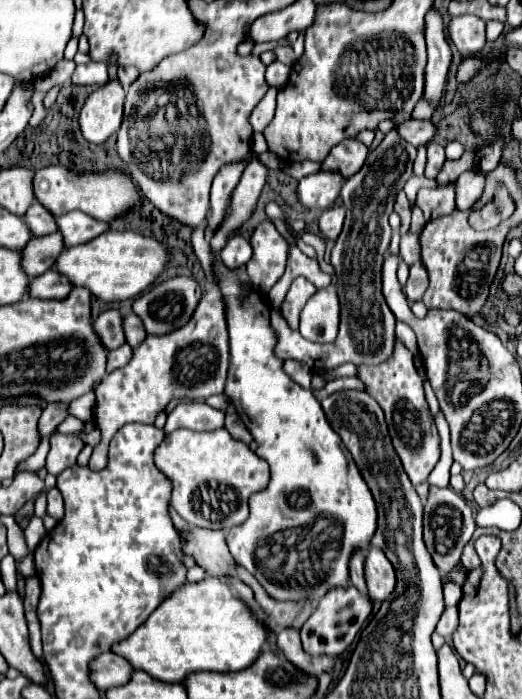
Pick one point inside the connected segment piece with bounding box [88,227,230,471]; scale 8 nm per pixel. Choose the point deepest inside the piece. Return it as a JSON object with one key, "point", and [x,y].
{"point":[192,362]}

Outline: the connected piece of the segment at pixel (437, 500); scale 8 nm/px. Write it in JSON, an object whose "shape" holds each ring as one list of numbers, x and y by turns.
{"shape":[[430,487,430,495,424,507,424,543,428,553,432,555,434,565,440,571,452,571,460,563,462,549,472,539,474,529,476,529,474,513,462,495,454,493,448,487,446,489]]}

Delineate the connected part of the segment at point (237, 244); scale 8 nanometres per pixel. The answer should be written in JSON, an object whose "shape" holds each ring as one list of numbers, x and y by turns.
{"shape":[[234,235,222,253,222,261,224,261,224,265,228,265,228,269,238,269,238,267,246,265,250,261,250,257,252,257,250,241,246,241,242,235]]}

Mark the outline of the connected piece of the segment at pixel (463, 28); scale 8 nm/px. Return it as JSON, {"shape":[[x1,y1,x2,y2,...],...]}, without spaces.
{"shape":[[472,15,452,17,448,31,452,43,462,55,474,55,482,51,482,47,486,45,486,23,480,17]]}

